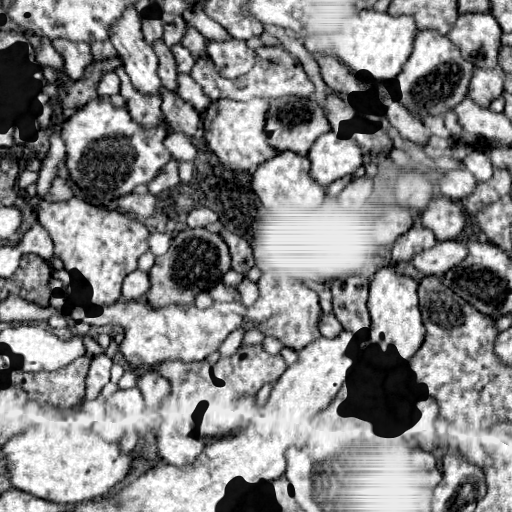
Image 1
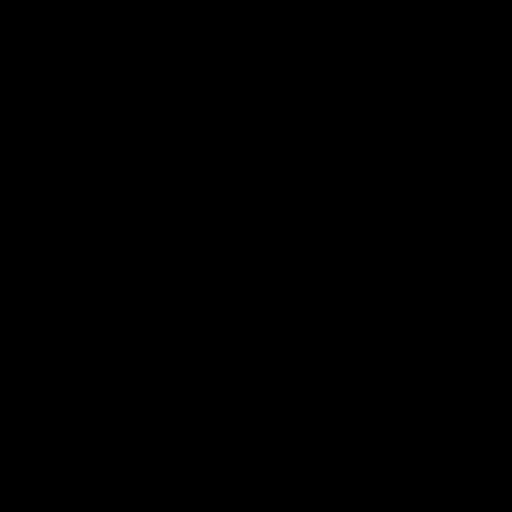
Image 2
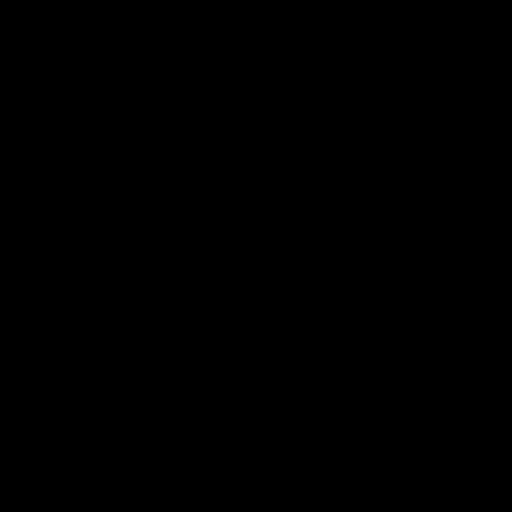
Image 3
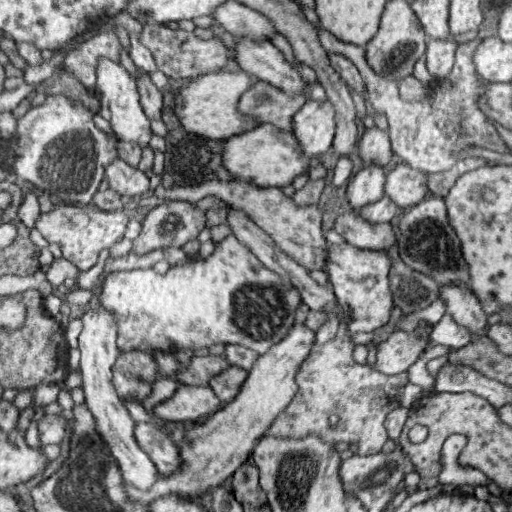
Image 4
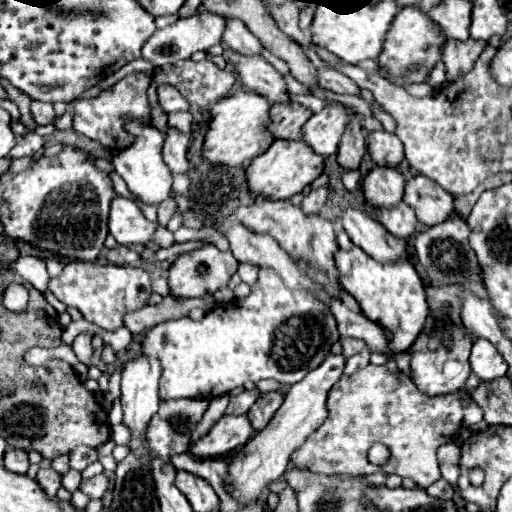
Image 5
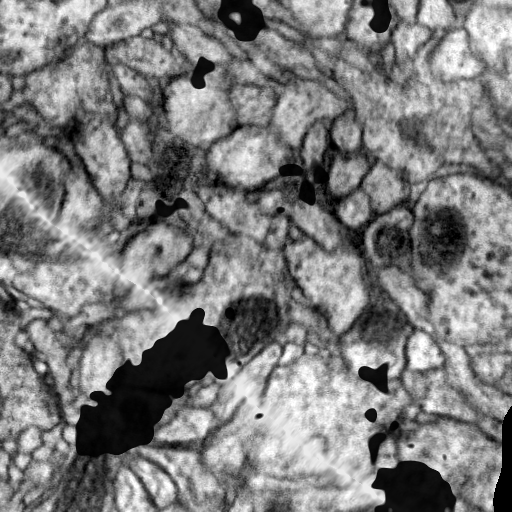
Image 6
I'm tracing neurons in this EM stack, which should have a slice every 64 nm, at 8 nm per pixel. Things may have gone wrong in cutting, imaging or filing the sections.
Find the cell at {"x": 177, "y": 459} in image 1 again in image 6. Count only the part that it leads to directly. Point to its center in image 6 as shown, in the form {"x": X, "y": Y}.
{"x": 164, "y": 492}

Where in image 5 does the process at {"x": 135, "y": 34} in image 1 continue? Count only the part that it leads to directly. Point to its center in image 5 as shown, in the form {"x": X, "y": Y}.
{"x": 140, "y": 164}

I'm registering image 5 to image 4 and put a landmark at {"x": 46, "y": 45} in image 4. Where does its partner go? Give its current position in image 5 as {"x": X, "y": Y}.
{"x": 60, "y": 98}

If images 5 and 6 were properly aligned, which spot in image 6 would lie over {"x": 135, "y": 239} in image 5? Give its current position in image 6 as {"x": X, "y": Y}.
{"x": 87, "y": 222}

